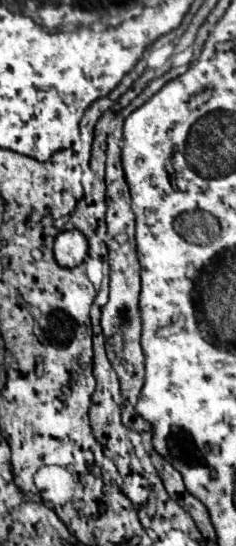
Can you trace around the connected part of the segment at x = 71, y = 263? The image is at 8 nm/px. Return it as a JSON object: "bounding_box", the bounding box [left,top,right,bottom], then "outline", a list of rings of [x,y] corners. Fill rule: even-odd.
{"bounding_box":[54,231,88,269],"outline":[[[60,231],[54,241],[54,259],[60,267],[72,269],[88,255],[86,237],[80,231]]]}

